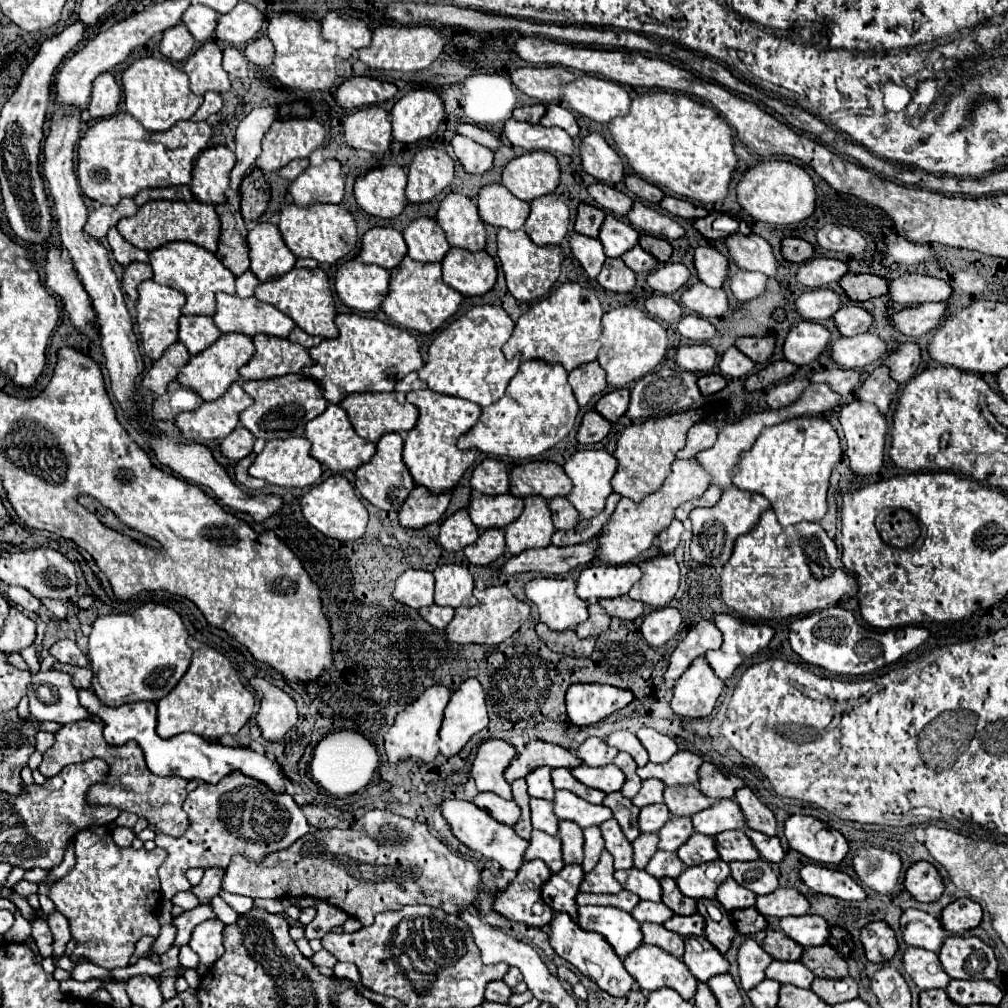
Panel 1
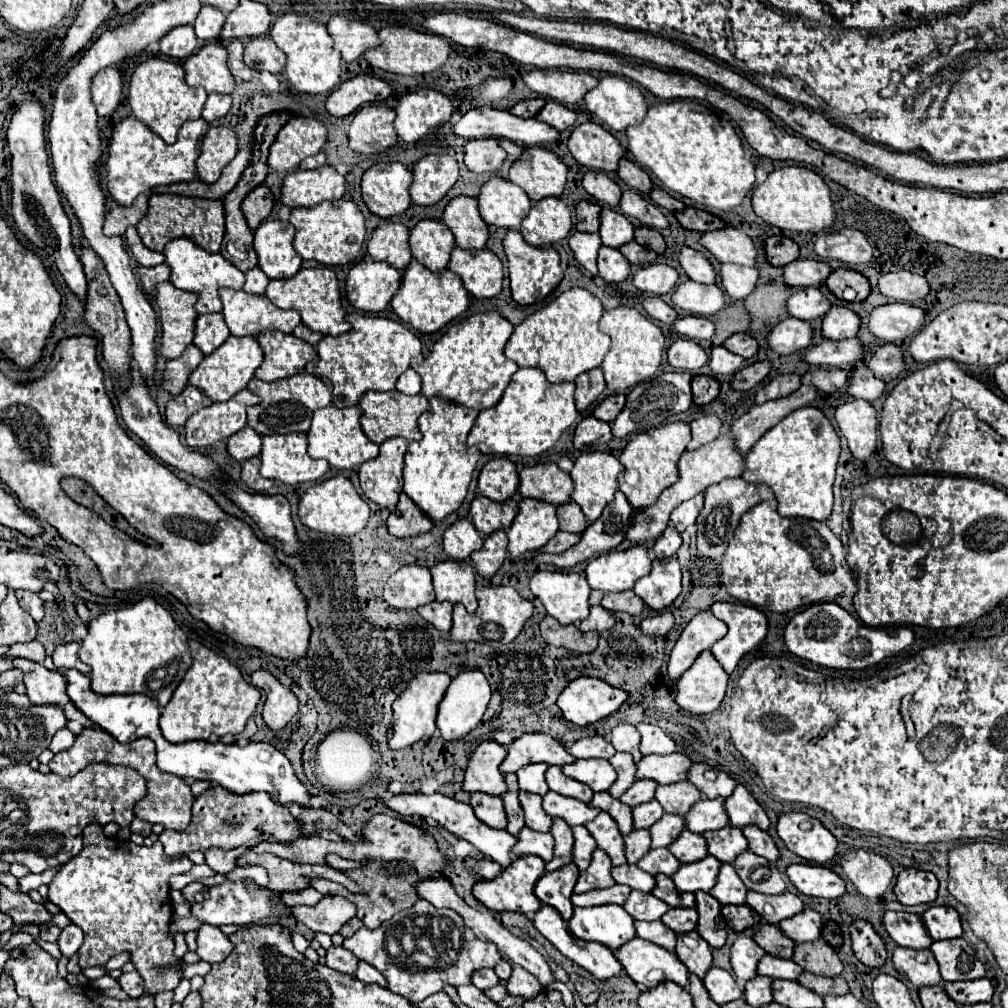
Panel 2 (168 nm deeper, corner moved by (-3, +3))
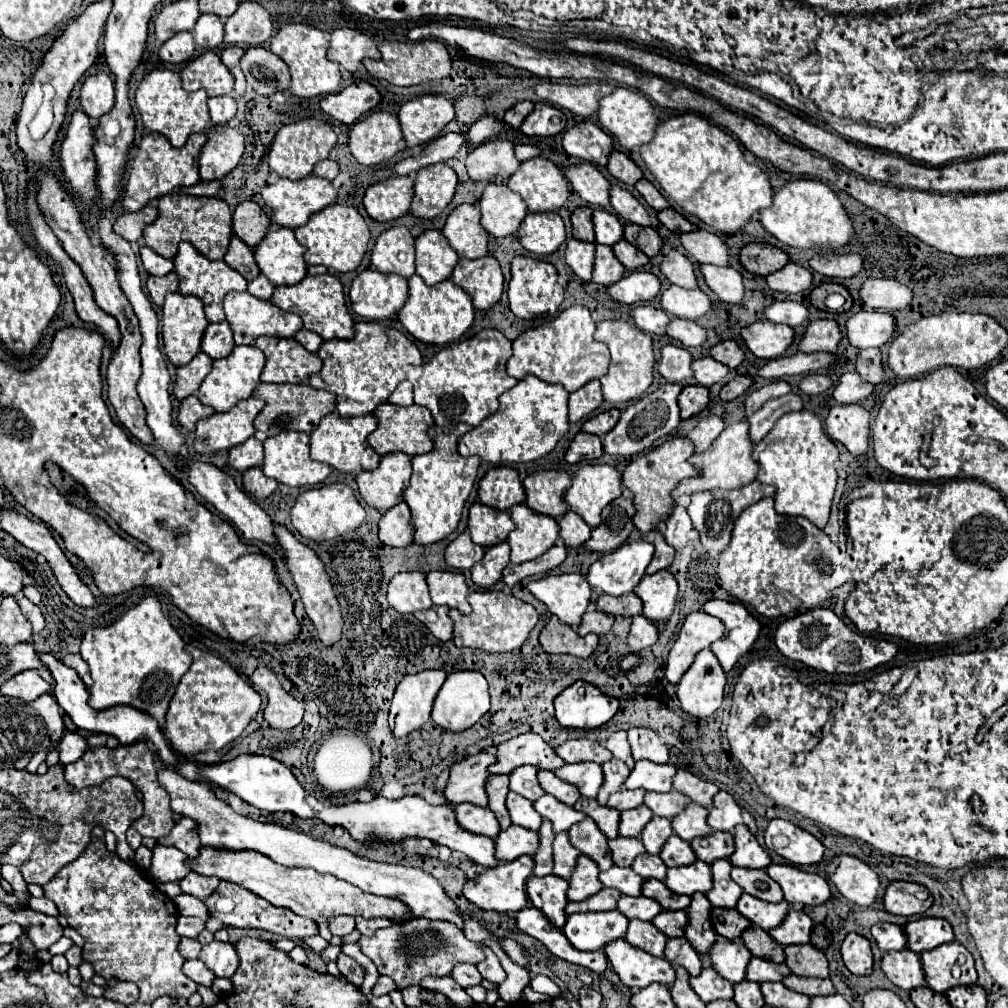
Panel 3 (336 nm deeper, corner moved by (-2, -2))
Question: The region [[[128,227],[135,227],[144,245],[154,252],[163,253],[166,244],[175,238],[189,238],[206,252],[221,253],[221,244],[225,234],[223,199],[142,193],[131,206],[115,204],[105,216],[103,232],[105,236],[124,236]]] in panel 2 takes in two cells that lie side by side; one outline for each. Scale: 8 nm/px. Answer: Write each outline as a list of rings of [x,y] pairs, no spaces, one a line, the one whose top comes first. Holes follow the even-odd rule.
[[[150,192],[148,213],[135,228],[144,245],[154,252],[163,253],[166,244],[175,238],[189,238],[206,252],[221,253],[221,244],[225,234],[223,199],[214,200]]]
[[[149,194],[138,195],[131,206],[115,204],[105,216],[103,232],[105,236],[124,236],[128,227],[136,227],[148,213]]]

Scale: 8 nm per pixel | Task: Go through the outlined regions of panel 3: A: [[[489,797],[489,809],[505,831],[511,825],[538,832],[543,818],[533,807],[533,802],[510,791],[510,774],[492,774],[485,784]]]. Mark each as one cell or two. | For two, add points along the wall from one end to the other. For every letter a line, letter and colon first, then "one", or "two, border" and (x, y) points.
A: two, border (510, 791), (506, 795), (505, 806), (512, 823)

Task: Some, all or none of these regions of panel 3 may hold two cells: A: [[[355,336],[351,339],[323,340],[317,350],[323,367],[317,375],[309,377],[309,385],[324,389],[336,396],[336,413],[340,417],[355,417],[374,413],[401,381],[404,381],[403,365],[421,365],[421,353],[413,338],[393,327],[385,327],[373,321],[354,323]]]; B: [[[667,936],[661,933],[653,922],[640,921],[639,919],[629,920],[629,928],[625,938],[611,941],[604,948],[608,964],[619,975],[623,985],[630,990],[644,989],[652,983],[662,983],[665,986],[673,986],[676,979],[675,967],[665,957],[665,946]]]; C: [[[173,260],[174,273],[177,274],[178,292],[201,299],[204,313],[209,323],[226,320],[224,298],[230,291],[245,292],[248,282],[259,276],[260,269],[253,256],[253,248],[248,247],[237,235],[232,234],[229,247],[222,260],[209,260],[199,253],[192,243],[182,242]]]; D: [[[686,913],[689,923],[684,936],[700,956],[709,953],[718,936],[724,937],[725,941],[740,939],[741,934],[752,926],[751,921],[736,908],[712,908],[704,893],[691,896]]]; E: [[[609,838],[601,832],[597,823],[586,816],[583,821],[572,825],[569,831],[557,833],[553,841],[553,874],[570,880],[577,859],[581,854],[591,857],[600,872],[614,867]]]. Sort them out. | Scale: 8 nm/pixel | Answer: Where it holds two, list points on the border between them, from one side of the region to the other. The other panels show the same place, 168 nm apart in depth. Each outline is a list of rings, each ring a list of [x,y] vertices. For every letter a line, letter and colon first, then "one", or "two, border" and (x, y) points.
A: one
B: two, border (624, 939), (634, 946), (638, 946), (653, 955), (663, 958)
C: two, border (222, 260), (234, 268), (247, 282)
D: two, border (712, 908), (710, 910), (710, 922), (718, 935)
E: two, border (568, 831), (569, 841), (581, 853)

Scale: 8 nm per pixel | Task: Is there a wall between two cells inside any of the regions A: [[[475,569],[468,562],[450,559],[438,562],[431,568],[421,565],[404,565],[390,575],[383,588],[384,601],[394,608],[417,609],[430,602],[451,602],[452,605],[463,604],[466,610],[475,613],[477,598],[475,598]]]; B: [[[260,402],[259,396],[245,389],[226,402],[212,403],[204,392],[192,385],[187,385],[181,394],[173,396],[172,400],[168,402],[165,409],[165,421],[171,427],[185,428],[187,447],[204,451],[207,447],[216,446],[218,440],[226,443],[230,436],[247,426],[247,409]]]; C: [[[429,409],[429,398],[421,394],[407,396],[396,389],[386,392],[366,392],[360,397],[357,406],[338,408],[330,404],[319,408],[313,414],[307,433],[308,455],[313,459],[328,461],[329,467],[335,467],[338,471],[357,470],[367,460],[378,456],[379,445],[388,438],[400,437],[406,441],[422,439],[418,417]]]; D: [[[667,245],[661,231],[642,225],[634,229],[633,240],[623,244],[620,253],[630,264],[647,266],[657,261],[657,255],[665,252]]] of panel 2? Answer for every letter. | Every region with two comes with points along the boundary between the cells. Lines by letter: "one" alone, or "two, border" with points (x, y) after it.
A: two, border (429, 568), (431, 584), (435, 600)
B: two, border (213, 403), (198, 409), (183, 426)
C: two, border (357, 405), (362, 411), (359, 418), (362, 431), (371, 441), (378, 445)
D: two, border (633, 239), (648, 247), (656, 255)

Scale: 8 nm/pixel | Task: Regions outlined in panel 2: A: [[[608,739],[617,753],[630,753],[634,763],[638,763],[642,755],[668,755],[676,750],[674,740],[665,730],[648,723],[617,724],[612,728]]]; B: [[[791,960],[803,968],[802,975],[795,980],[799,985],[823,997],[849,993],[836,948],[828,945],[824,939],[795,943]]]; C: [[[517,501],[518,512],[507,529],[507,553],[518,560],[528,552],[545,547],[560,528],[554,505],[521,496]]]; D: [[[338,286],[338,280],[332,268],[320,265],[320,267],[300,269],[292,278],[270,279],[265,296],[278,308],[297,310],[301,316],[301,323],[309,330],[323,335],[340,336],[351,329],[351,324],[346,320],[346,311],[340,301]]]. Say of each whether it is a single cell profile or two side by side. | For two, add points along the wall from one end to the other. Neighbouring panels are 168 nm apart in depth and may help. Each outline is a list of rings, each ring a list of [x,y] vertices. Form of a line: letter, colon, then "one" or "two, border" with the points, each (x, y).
A: two, border (636, 725), (635, 728), (640, 737), (638, 749), (642, 754)
B: two, border (803, 971), (810, 971), (825, 976), (841, 975)
C: one
D: one

